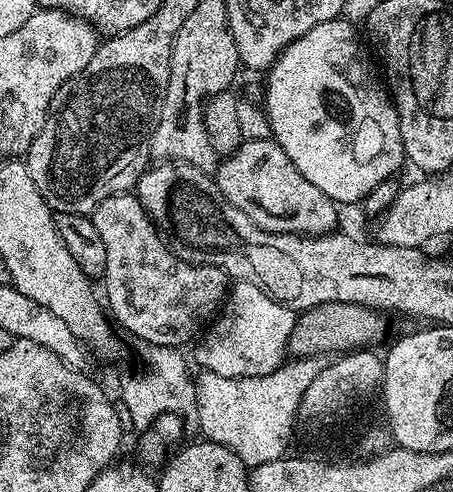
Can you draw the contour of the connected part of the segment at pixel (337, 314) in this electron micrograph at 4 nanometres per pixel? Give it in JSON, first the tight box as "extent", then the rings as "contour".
{"extent":[288,304,385,358],"contour":[[[320,304],[318,308],[300,313],[299,319],[293,325],[288,351],[294,357],[300,358],[368,349],[376,340],[385,336],[385,324],[380,319],[384,320],[374,309],[358,304]]]}

